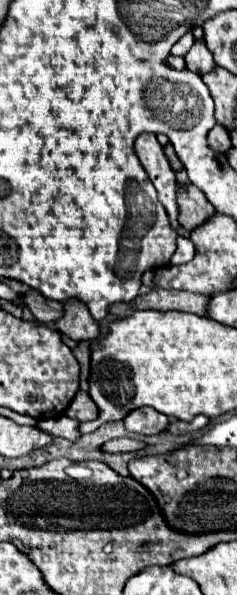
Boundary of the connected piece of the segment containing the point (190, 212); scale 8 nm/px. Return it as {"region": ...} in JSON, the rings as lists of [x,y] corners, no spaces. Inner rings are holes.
{"region":[[[193,184],[181,186],[181,190],[177,192],[177,204],[179,204],[179,224],[185,232],[197,230],[215,214],[211,202],[207,202],[207,198]]]}

